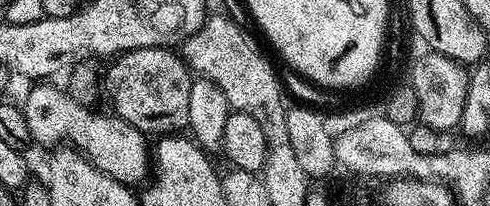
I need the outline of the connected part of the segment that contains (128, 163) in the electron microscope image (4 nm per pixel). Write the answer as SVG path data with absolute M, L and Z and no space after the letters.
M38 82L31 88L34 89L27 94L24 103L24 128L33 143L35 140L49 150L67 144L83 153L95 168L127 186L141 185L147 179L152 168L152 148L146 133L136 130L136 126L124 122L116 115L89 112L80 101L61 92L54 82Z

